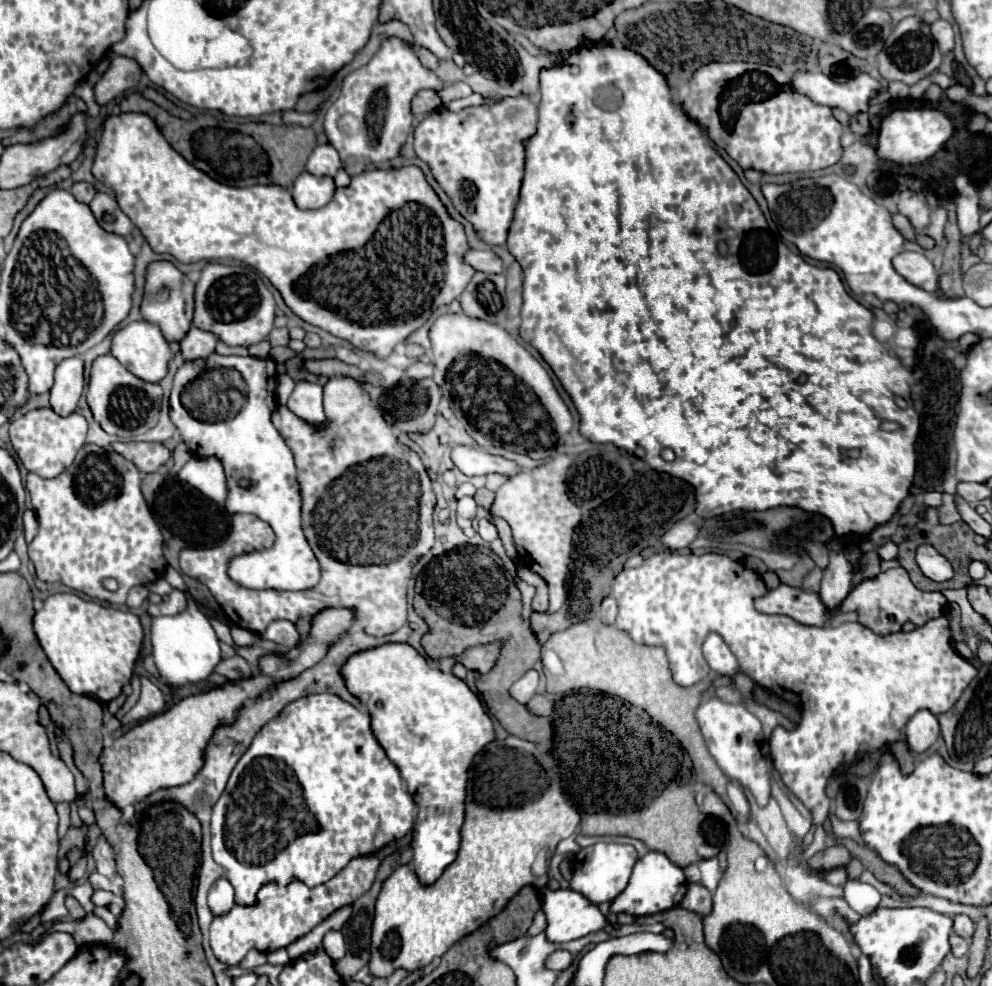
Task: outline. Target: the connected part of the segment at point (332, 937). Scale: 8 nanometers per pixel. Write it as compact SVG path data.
M329 932L323 938L323 950L327 952L327 956L331 956L333 960L339 960L345 956L345 940L341 932Z

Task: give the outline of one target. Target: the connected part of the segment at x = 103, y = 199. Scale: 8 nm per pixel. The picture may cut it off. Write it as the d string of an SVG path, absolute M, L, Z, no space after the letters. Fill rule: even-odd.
M97 192L93 202L89 204L93 216L97 218L99 226L107 232L119 234L119 236L129 236L133 232L133 222L129 216L119 208L117 200L111 194Z

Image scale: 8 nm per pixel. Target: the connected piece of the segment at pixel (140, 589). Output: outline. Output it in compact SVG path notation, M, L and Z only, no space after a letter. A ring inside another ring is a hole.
M135 586L135 588L131 588L129 596L127 596L127 606L129 608L139 608L143 604L143 600L147 598L147 594L149 594L147 586Z

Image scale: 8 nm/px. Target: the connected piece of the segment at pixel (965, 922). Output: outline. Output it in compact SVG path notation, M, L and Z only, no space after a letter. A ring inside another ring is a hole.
M955 916L953 918L953 932L965 940L971 940L973 932L975 932L975 924L971 922L971 918L967 916Z

